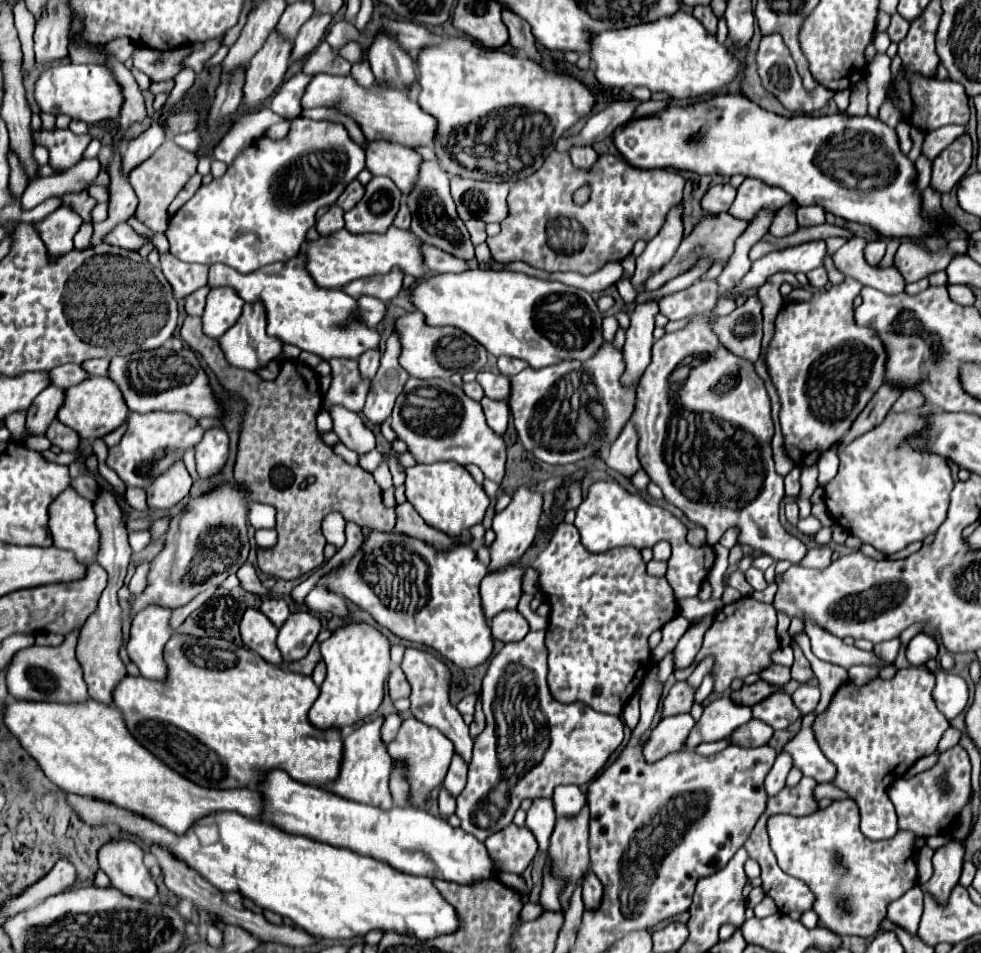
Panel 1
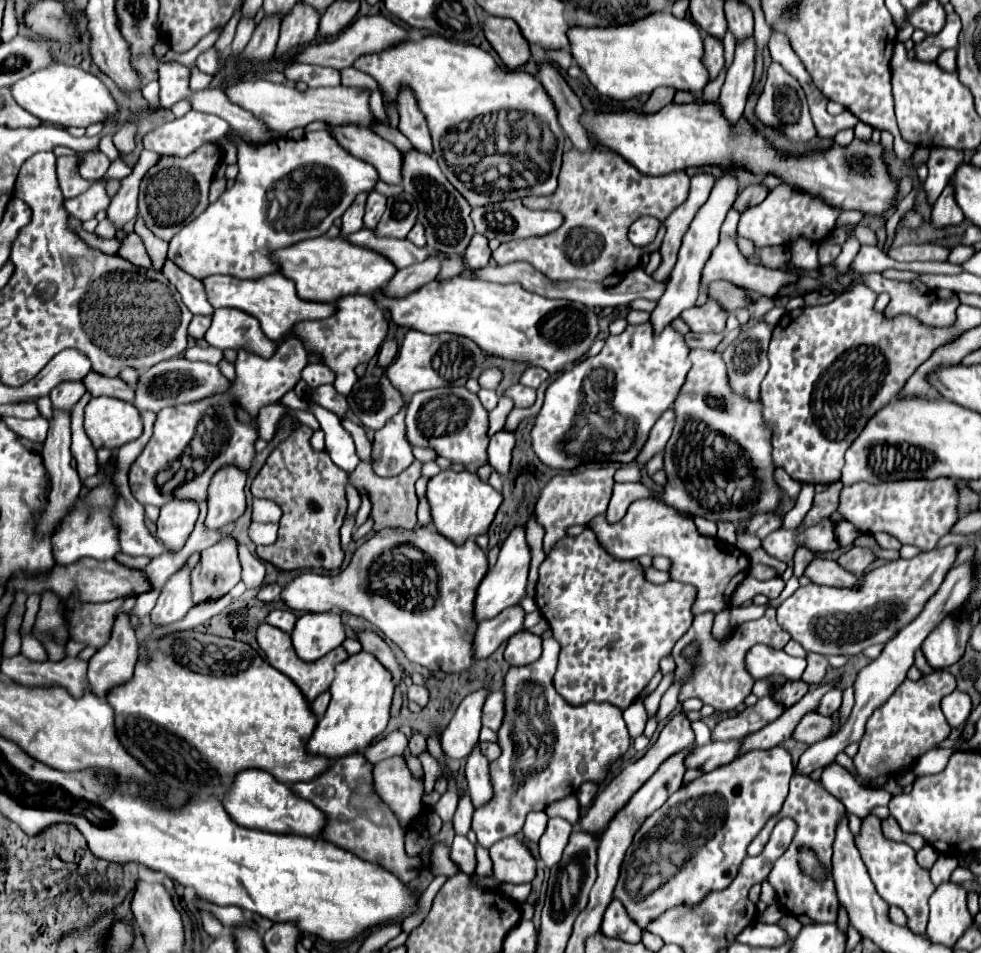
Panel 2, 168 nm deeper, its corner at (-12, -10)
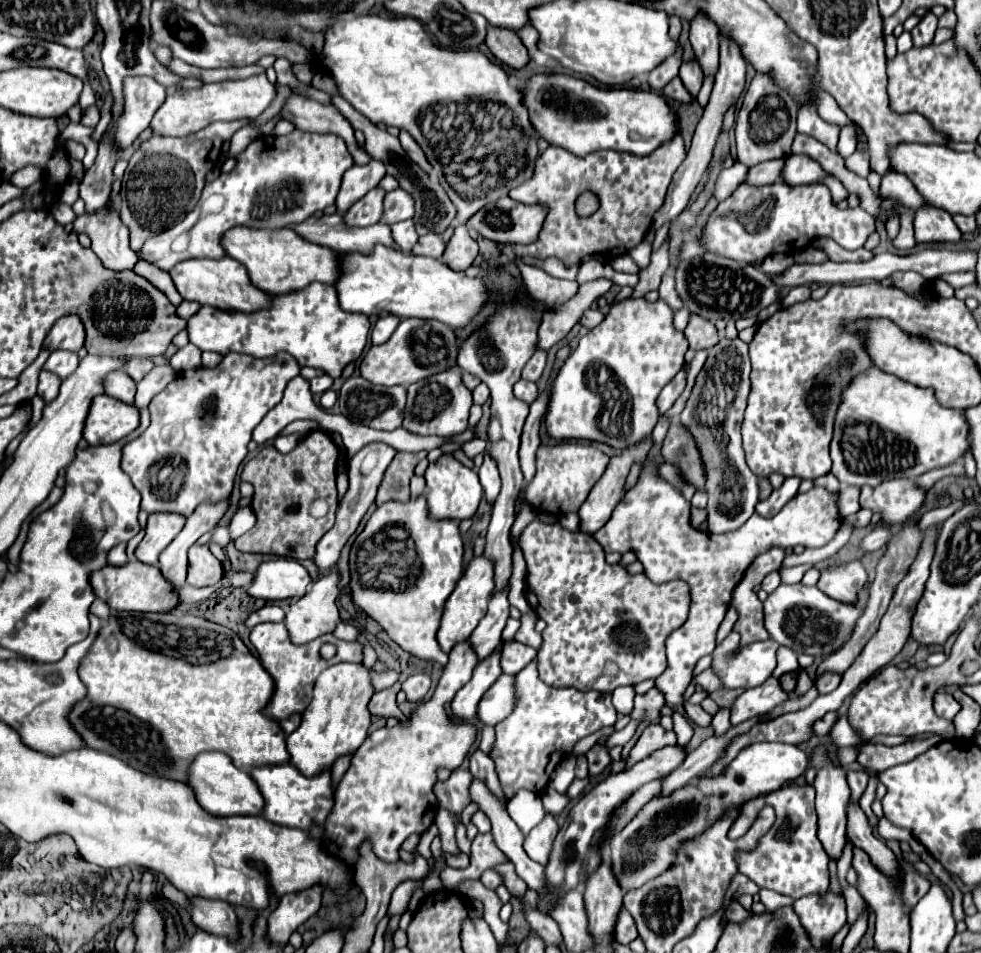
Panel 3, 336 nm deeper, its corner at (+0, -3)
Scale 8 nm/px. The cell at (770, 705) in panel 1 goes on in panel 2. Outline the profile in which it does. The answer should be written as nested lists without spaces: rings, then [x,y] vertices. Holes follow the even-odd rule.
[[[818,712],[808,714],[806,718],[800,720],[800,724],[796,726],[792,738],[806,742],[806,744],[814,744],[820,742],[824,738],[828,738],[832,734],[832,718],[830,716],[822,716]]]

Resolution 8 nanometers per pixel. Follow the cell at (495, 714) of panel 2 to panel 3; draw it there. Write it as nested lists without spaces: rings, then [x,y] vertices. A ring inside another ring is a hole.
[[[502,673],[500,679],[488,689],[478,705],[478,719],[486,725],[496,725],[514,709],[514,677]]]

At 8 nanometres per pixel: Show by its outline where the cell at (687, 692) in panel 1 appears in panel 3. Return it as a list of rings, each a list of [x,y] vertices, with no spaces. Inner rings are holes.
[[[660,723],[648,725],[642,731],[634,749],[630,751],[630,755],[626,757],[626,769],[628,769],[628,765],[632,765],[632,761],[640,761],[640,757],[648,757],[654,751],[658,751],[666,745],[674,745],[674,743],[676,743],[676,733],[674,731],[666,731]]]

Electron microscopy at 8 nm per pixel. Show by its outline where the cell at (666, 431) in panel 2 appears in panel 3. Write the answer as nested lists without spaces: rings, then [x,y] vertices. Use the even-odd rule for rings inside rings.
[[[680,371],[680,373],[662,389],[662,393],[660,393],[658,401],[656,401],[658,411],[660,411],[660,413],[668,411],[668,409],[674,405],[674,401],[680,397],[680,393],[684,391],[684,387],[686,387],[686,373]]]

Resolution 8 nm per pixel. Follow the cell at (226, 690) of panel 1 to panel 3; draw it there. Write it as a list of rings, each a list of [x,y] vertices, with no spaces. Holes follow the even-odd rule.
[[[112,611],[108,625],[104,625],[100,629],[100,635],[96,637],[94,645],[90,647],[90,653],[80,663],[80,679],[86,685],[88,695],[80,703],[76,703],[72,713],[70,713],[70,721],[72,721],[74,729],[84,737],[88,747],[104,751],[104,753],[114,755],[114,757],[120,757],[130,767],[134,767],[142,773],[150,773],[150,775],[158,775],[158,777],[166,777],[166,779],[186,783],[188,781],[188,769],[190,769],[194,757],[198,757],[198,753],[206,753],[206,751],[220,751],[220,753],[230,755],[234,759],[234,765],[238,769],[244,769],[244,771],[252,771],[254,767],[266,767],[266,765],[282,765],[282,763],[290,761],[288,751],[286,751],[284,729],[280,727],[280,723],[276,719],[266,715],[266,707],[274,695],[274,679],[262,667],[258,657],[254,657],[248,651],[248,647],[242,643],[242,639],[234,631],[230,631],[222,625],[216,625],[208,619],[194,617],[194,615],[174,615],[174,613]]]

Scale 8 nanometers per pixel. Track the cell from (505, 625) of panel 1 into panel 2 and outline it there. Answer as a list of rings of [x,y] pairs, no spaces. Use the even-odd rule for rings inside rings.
[[[518,632],[508,640],[504,660],[510,666],[526,666],[536,662],[540,654],[542,654],[542,638],[530,632]]]

